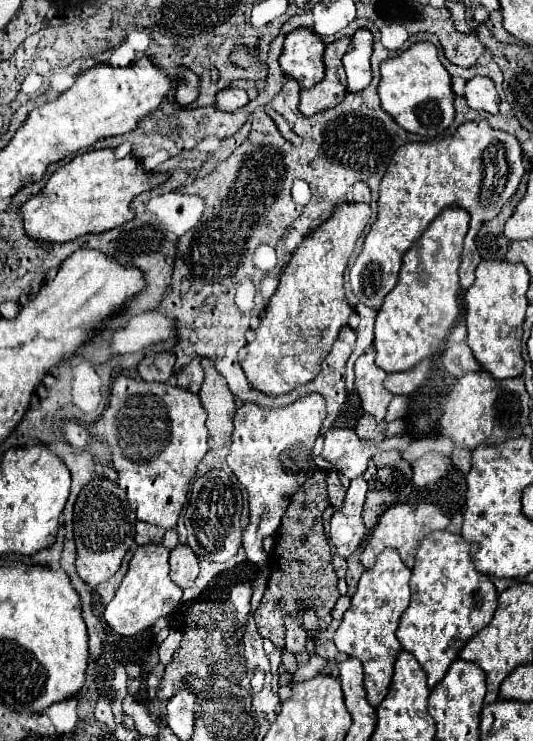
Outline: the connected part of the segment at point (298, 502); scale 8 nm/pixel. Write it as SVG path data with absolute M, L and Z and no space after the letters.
M316 469L316 473L292 495L292 501L290 501L290 505L288 505L288 509L286 509L286 513L282 515L282 525L278 527L278 531L274 533L274 547L272 547L272 551L268 553L268 561L270 561L270 577L268 577L268 583L266 583L266 591L264 591L264 597L262 597L262 603L260 603L260 607L258 607L258 611L254 613L254 621L256 621L256 627L258 627L258 633L264 637L264 639L270 639L278 649L284 649L284 633L286 633L286 627L284 627L284 617L286 615L290 615L292 619L296 619L296 623L300 623L304 628L304 623L302 623L302 613L306 610L313 610L318 617L318 629L316 629L315 633L307 632L308 640L315 640L320 637L320 631L324 631L326 627L328 627L328 623L332 621L332 609L334 609L334 605L336 605L336 601L338 601L338 597L340 597L340 593L338 593L338 589L336 589L336 581L338 581L338 577L336 577L336 573L334 573L334 567L332 567L332 563L330 563L330 559L332 559L332 553L330 553L330 545L328 545L328 539L326 539L326 533L324 533L324 527L322 527L322 513L324 513L324 509L328 507L328 489L326 489L326 479L328 479L328 473L324 471L324 469Z

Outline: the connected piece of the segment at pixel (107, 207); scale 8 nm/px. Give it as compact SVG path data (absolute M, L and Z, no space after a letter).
M94 149L76 155L70 163L52 173L46 187L36 197L30 197L28 203L22 205L20 213L24 217L26 233L34 239L64 243L84 233L100 233L120 227L134 219L134 211L130 209L132 199L160 185L168 177L168 173L146 171L132 153L124 159L118 159L114 149Z

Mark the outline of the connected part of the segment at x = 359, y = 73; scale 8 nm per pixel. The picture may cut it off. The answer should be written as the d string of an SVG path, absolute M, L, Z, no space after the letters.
M358 29L352 35L352 43L342 59L346 77L348 77L348 91L364 91L370 81L370 55L372 55L372 33L368 29Z

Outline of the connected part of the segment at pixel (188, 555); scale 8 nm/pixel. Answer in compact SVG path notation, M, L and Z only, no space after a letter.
M188 545L170 551L170 577L180 589L188 589L198 577L198 557Z

